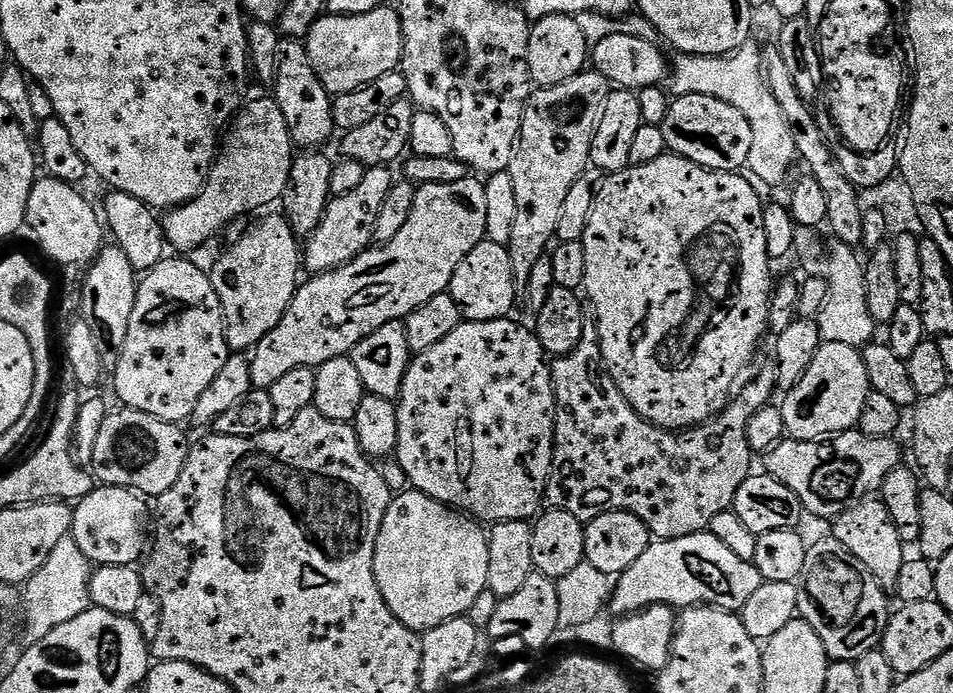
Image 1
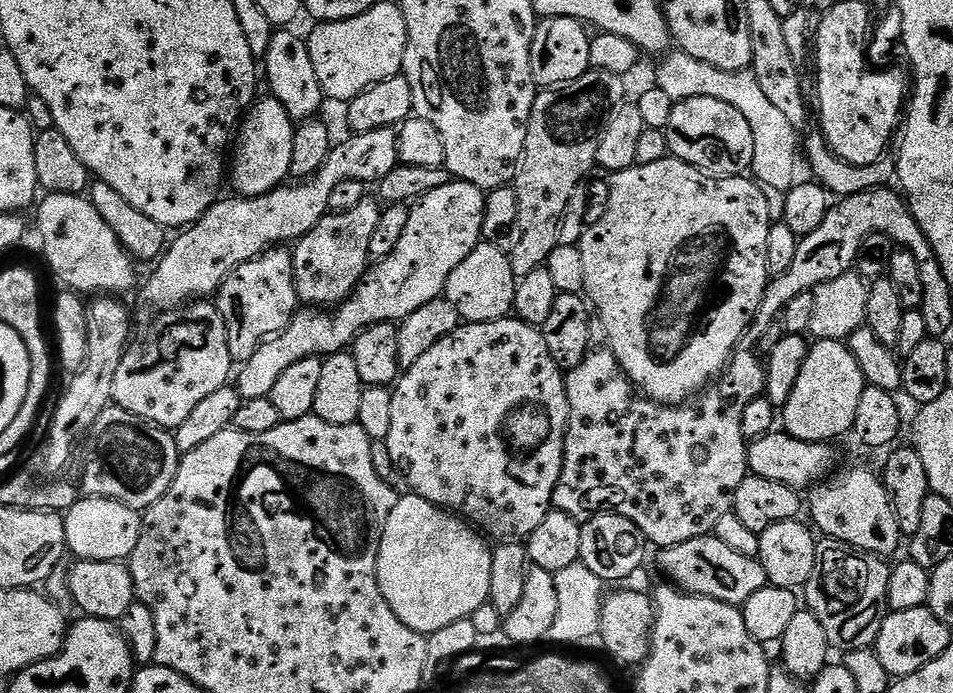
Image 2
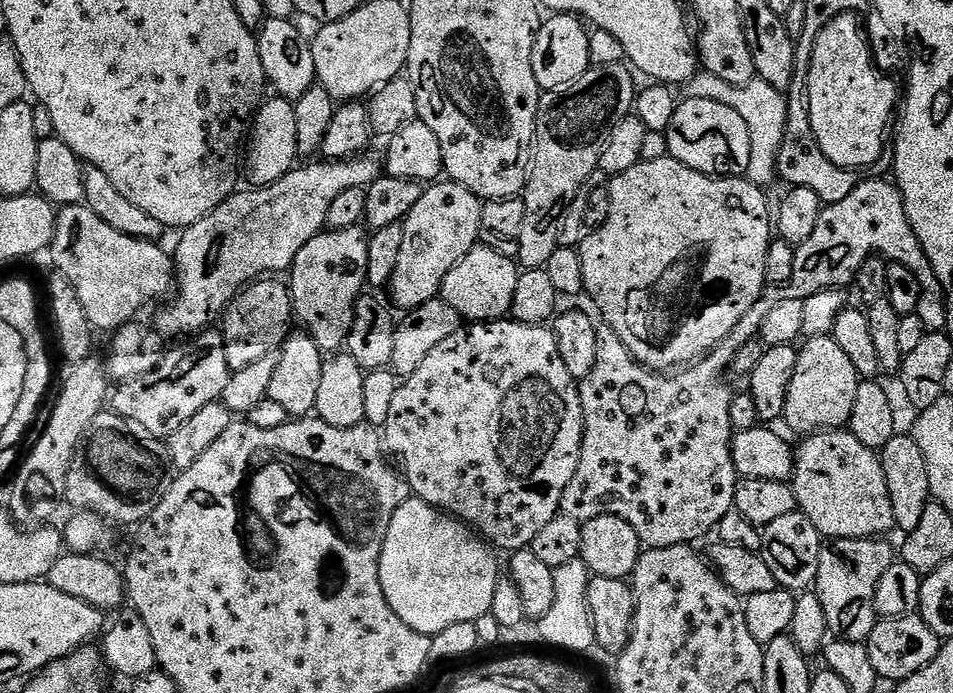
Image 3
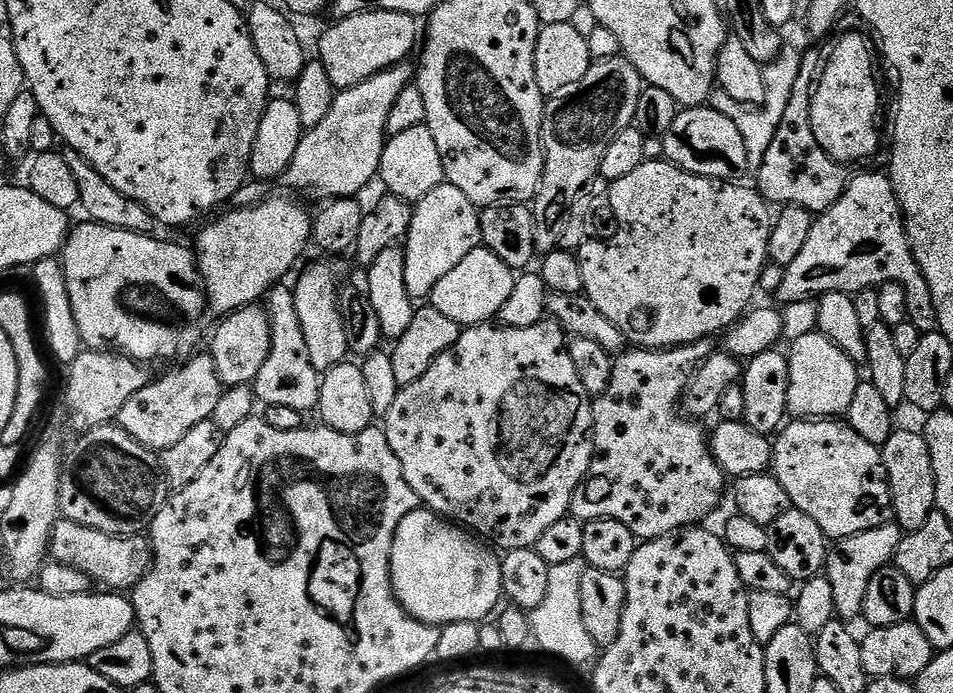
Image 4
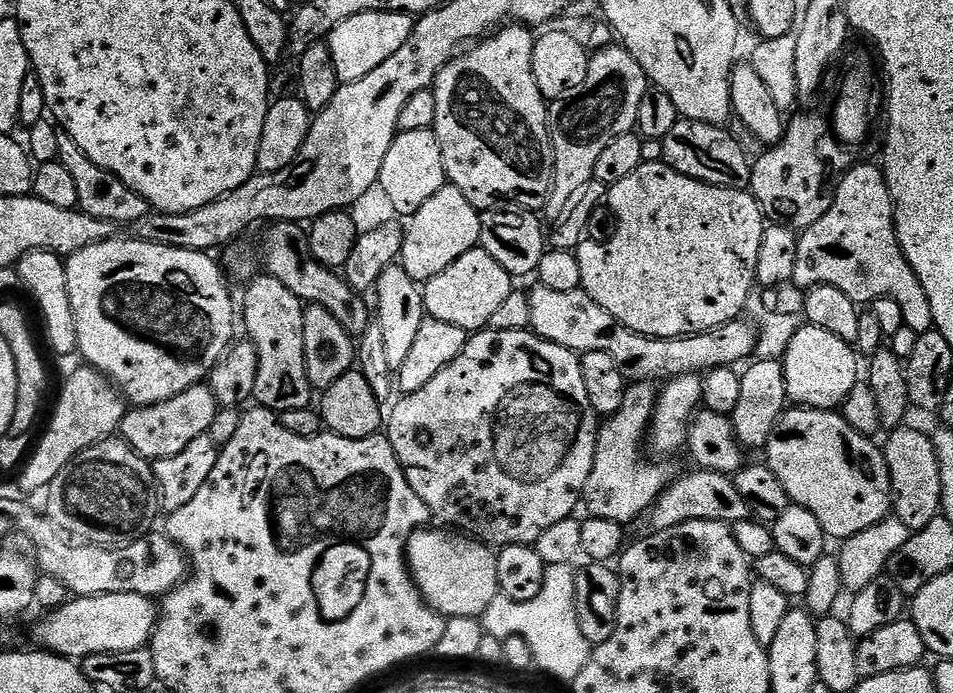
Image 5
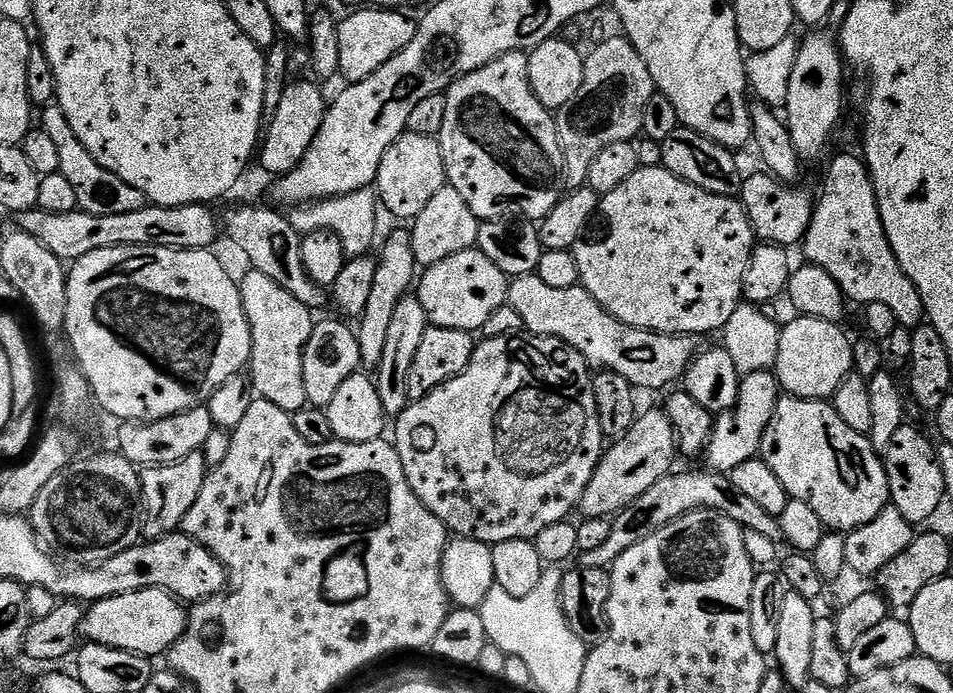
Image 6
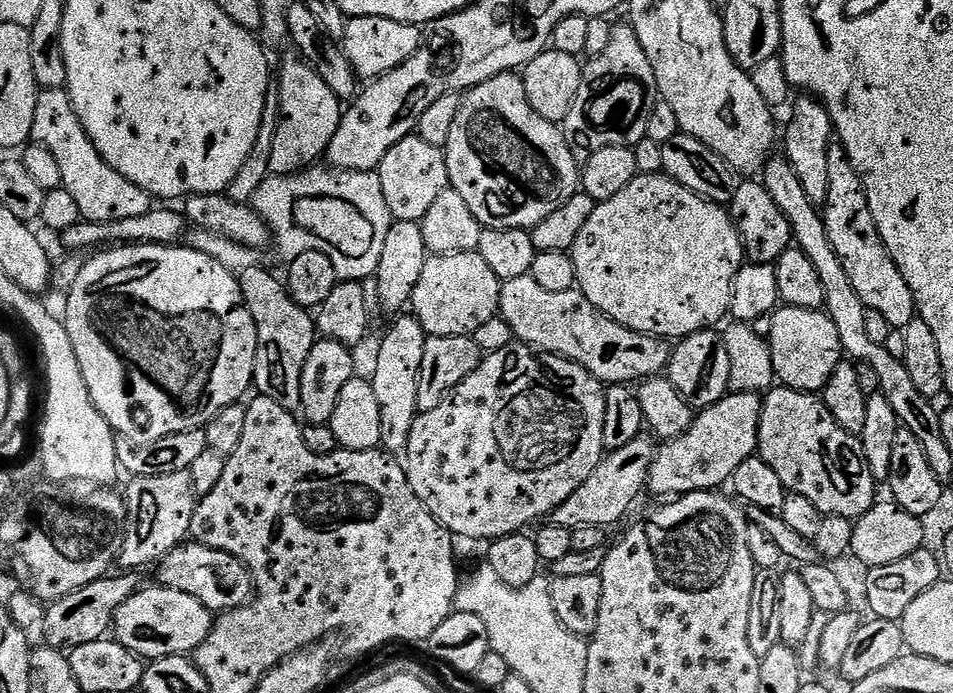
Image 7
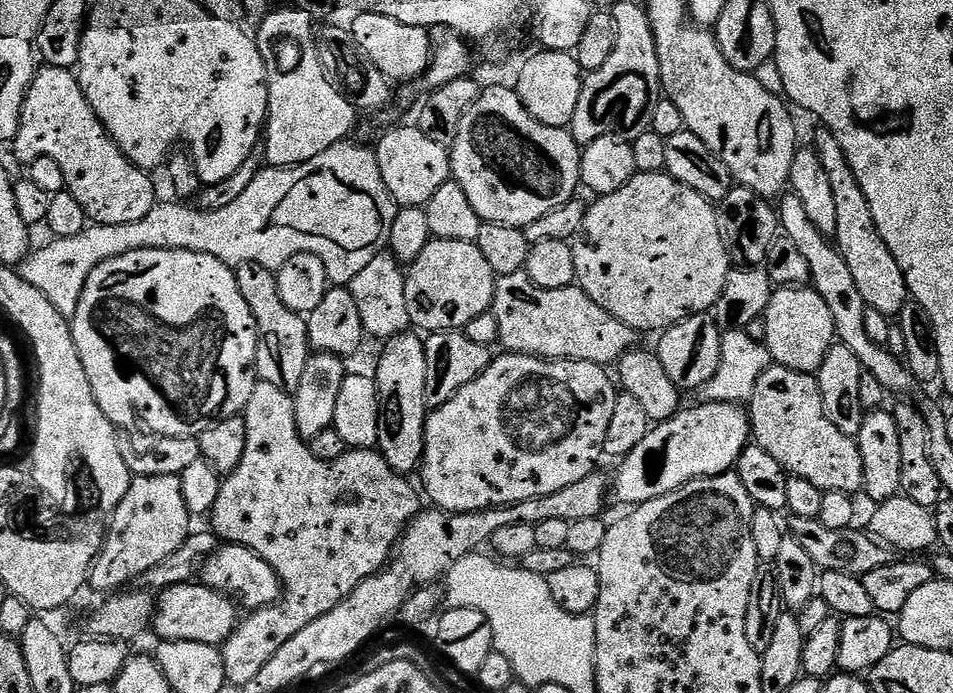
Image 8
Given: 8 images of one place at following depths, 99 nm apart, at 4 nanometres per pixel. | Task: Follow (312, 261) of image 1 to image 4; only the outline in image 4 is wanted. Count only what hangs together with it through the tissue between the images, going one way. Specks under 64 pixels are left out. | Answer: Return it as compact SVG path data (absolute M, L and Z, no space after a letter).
M312 264L294 284L294 306L298 310L298 322L302 322L302 334L306 338L306 351L310 353L310 366L318 373L329 372L334 366L349 359L346 330L340 313L340 293L336 284L336 272L328 264Z

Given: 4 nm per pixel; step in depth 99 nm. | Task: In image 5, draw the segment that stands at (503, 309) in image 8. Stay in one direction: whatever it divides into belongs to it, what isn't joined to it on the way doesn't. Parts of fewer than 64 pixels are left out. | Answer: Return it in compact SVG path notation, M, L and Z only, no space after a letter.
M533 288L528 292L531 331L577 354L602 350L610 354L620 369L636 382L656 382L659 376L671 378L687 372L704 374L713 368L736 366L739 360L747 361L747 356L751 357L756 351L758 329L748 318L737 318L693 336L659 340L622 326L582 290L566 290L558 294L558 290Z

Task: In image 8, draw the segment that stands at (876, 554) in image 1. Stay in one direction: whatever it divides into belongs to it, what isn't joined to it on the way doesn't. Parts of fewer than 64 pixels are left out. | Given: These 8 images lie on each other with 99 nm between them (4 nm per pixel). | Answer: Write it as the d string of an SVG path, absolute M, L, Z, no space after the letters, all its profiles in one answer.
M773 366L765 370L758 378L758 386L754 390L750 401L750 432L754 437L755 443L762 446L762 450L766 450L766 454L770 454L770 458L774 458L774 462L778 462L784 467L785 472L796 476L800 480L805 480L808 484L820 488L821 493L825 492L847 492L856 494L864 487L864 467L862 466L862 454L860 453L859 443L853 437L842 434L842 430L838 430L838 426L834 426L834 422L830 422L830 418L826 418L826 410L822 406L822 394L820 393L819 379L811 372L795 372L789 368Z

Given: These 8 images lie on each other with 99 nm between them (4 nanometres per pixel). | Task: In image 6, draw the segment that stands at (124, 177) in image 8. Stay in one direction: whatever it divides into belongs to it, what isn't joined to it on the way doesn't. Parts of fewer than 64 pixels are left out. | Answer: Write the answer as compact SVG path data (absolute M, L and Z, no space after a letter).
M48 106L43 112L42 126L46 134L50 134L55 148L58 149L59 171L66 178L66 182L74 186L74 194L78 194L76 207L79 211L90 214L134 214L134 210L142 210L146 206L142 190L134 190L134 186L122 182L118 174L110 174L106 166L98 166L98 162L90 158L90 150L86 150L86 146L78 142L78 134L70 130L70 122L66 114L62 114L60 107Z

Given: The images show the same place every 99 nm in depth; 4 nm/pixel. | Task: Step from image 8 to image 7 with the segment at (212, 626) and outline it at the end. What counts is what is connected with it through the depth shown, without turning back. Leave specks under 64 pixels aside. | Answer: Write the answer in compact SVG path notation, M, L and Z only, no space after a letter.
M163 586L141 587L132 597L118 606L112 620L115 639L145 661L151 662L163 656L182 656L195 653L212 629L214 614L194 594Z

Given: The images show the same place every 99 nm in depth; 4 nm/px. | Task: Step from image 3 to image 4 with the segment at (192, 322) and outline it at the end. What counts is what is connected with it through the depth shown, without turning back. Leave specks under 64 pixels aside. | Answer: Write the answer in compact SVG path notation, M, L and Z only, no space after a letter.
M272 196L260 201L258 204L251 204L245 208L233 207L232 212L228 212L225 216L217 218L213 224L208 224L200 232L200 237L197 238L196 244L194 243L194 255L196 257L196 269L200 271L200 278L204 286L204 294L206 297L206 304L209 309L212 308L217 312L217 317L223 318L230 312L237 312L240 308L244 308L248 304L254 304L263 301L267 297L268 291L277 287L281 283L280 280L296 263L300 260L300 255L304 252L304 247L309 247L312 238L312 216L307 212L302 205L296 200L287 200L284 196Z

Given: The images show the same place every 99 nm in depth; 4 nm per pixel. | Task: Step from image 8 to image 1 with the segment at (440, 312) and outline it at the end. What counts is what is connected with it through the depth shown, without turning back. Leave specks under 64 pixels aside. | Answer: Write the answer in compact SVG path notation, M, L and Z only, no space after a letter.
M487 238L474 246L474 250L458 262L458 270L454 270L448 291L452 293L454 302L458 302L458 310L464 320L490 322L511 317L516 300L518 304L518 289L507 247Z

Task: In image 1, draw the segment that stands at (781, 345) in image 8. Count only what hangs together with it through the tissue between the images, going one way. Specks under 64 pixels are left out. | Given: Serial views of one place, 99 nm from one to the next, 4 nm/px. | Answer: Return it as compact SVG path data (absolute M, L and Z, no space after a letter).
M842 342L821 343L818 354L814 354L814 362L810 362L810 370L806 370L804 377L793 388L787 389L785 396L788 397L782 401L784 431L794 440L823 440L838 432L851 432L859 425L862 406L866 406L869 391L861 349L843 345Z

